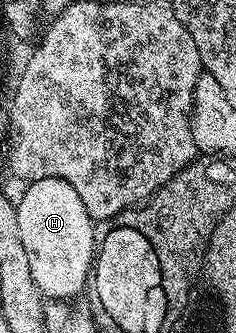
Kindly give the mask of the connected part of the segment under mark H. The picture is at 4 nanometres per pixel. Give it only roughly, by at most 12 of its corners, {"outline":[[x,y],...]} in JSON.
{"outline":[[67,181],[17,199],[20,242],[46,300],[74,300],[93,222]]}

